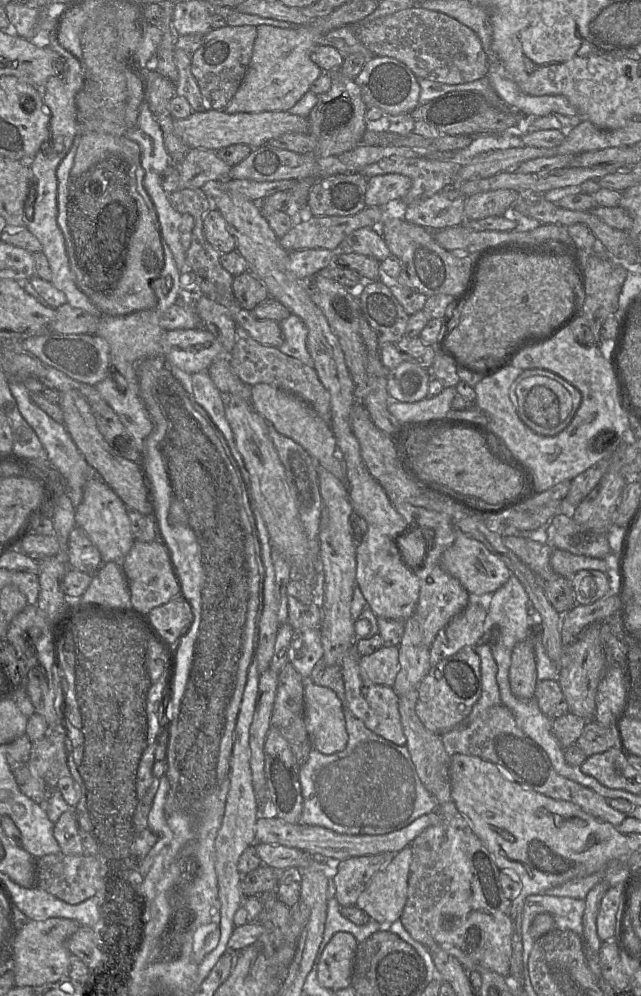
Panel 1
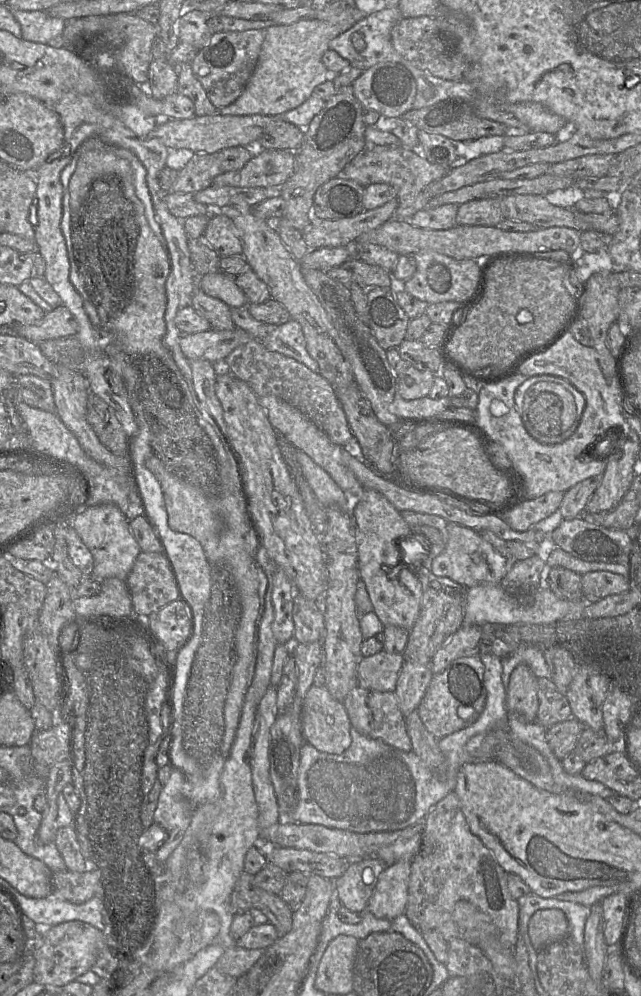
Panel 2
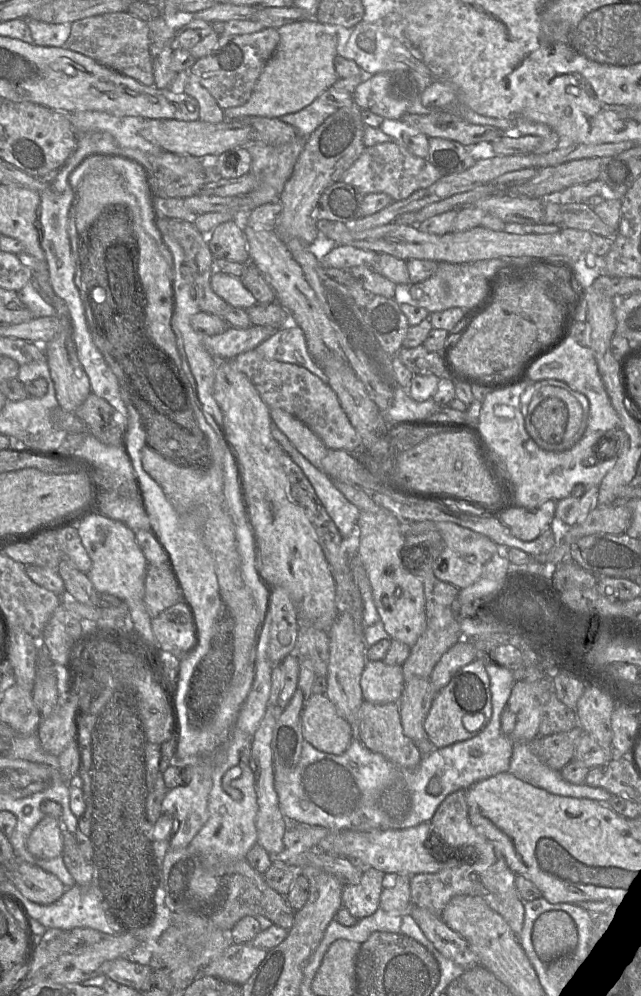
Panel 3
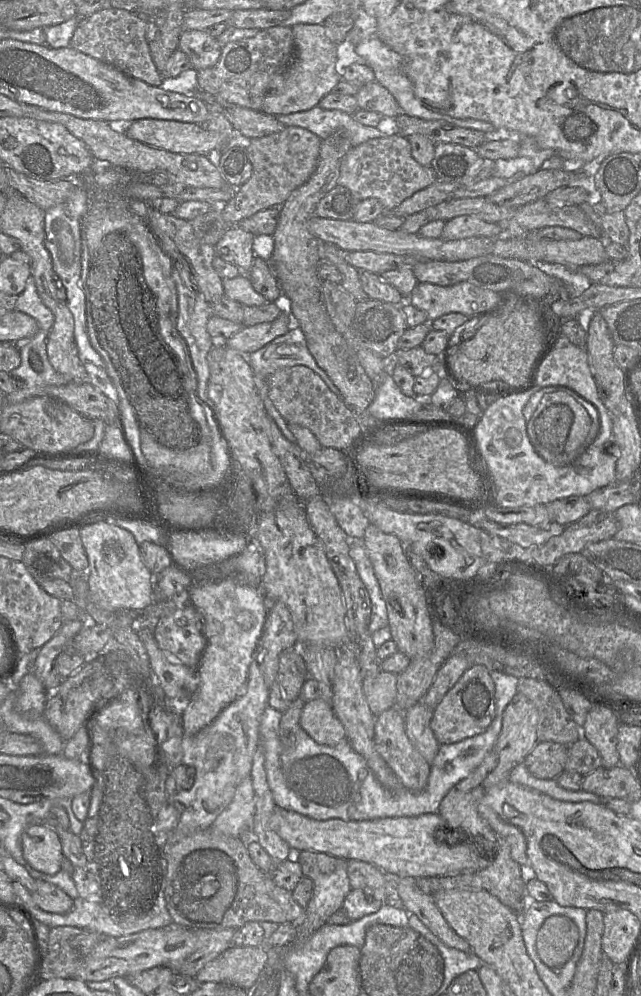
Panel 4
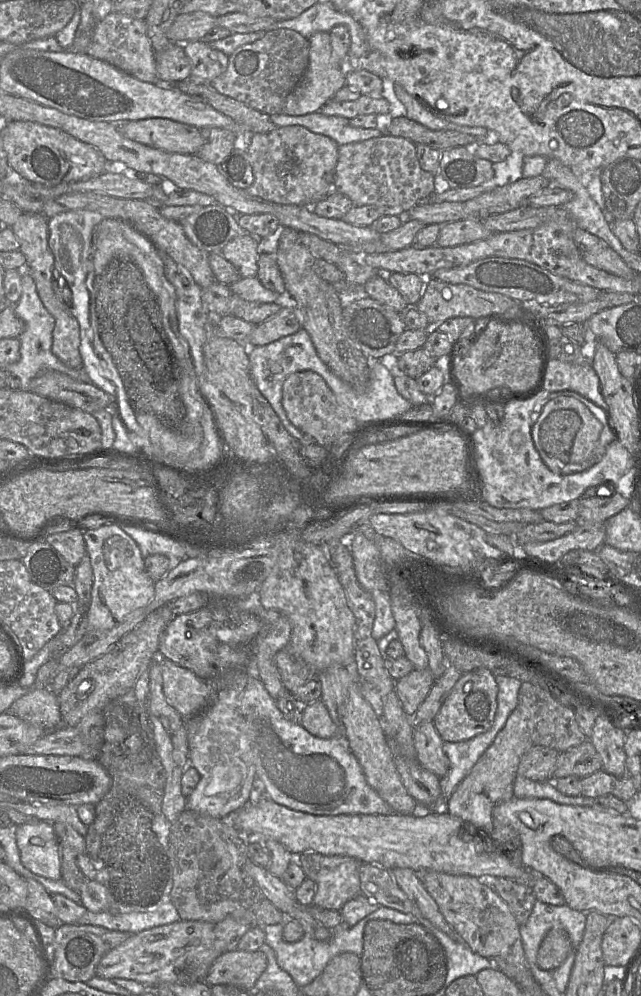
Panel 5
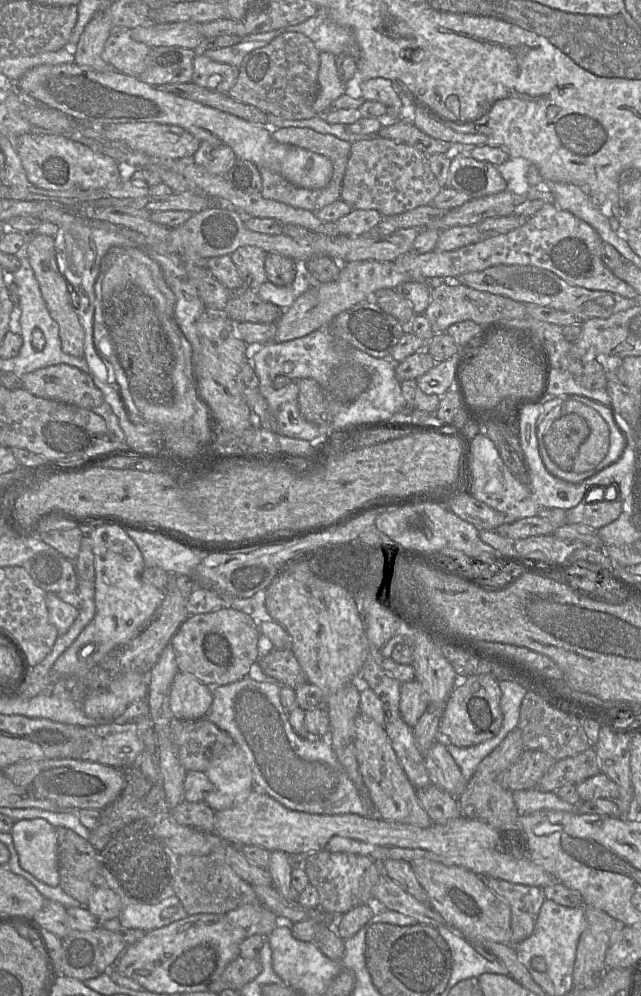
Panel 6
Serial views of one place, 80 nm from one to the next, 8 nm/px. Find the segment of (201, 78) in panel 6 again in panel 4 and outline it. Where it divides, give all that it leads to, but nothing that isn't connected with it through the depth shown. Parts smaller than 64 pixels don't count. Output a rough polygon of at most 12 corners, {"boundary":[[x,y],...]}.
{"boundary":[[183,30],[178,49],[197,71],[221,55],[207,30]]}

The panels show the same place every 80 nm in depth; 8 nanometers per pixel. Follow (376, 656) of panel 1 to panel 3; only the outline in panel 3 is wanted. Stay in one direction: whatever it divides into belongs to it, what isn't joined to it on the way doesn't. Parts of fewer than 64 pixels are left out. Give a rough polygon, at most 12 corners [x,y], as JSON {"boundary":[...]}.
{"boundary":[[367,659],[365,701],[398,703],[402,666]]}

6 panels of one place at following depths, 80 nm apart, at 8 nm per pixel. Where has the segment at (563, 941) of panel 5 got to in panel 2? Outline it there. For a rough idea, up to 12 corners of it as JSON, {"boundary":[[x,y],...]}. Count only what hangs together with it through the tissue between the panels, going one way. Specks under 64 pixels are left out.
{"boundary":[[556,908],[538,910],[528,934],[540,951],[569,935]]}

